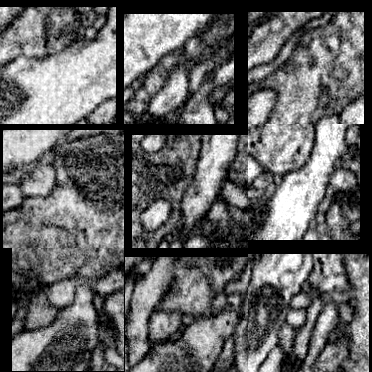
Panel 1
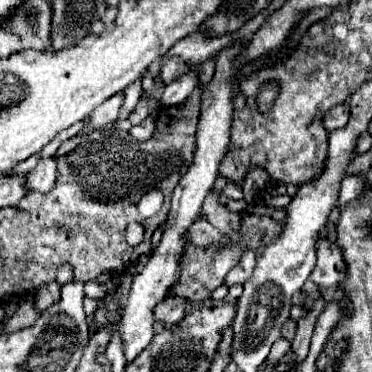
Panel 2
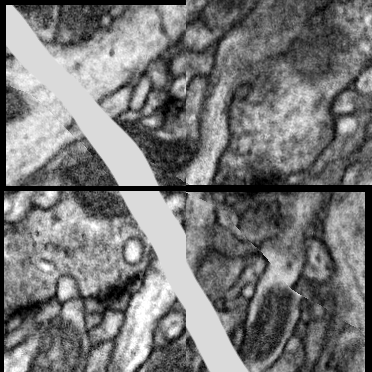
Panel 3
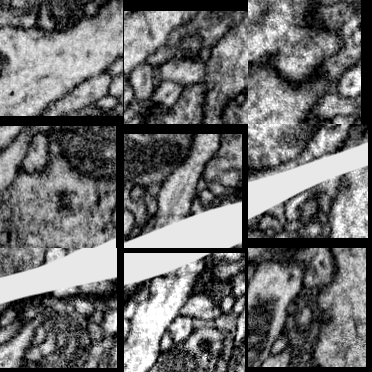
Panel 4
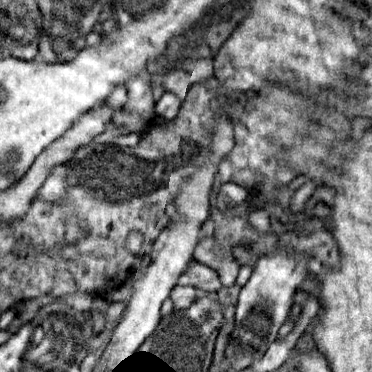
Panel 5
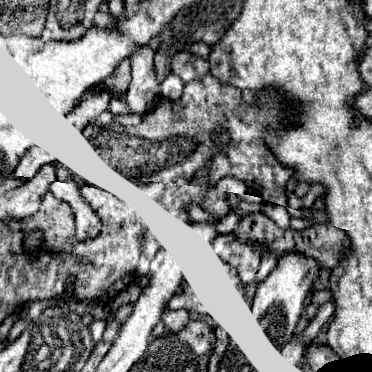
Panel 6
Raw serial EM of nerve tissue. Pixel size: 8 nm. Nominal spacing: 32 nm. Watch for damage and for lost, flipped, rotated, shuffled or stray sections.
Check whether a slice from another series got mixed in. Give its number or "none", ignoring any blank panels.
none

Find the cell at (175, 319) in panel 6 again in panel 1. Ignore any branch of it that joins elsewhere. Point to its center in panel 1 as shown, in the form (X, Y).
(163, 325)

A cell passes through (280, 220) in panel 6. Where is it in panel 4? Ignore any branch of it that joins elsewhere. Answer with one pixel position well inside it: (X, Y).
(267, 221)

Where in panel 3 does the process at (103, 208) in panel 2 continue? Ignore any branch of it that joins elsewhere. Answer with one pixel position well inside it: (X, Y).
(17, 268)

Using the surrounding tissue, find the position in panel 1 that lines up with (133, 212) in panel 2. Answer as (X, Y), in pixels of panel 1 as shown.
(140, 222)

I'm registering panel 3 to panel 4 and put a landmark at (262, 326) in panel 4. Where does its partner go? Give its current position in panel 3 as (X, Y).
(276, 321)

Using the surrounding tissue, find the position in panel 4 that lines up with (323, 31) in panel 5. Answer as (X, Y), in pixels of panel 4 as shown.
(304, 30)

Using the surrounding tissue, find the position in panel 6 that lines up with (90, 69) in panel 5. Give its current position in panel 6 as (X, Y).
(97, 47)

